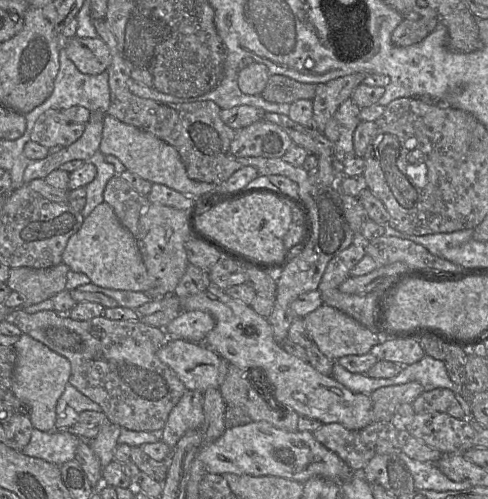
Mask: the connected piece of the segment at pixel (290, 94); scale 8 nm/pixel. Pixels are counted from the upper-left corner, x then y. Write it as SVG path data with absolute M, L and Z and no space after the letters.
M271 74L261 93L266 101L291 104L297 100L313 100L316 85L298 82L283 75Z

